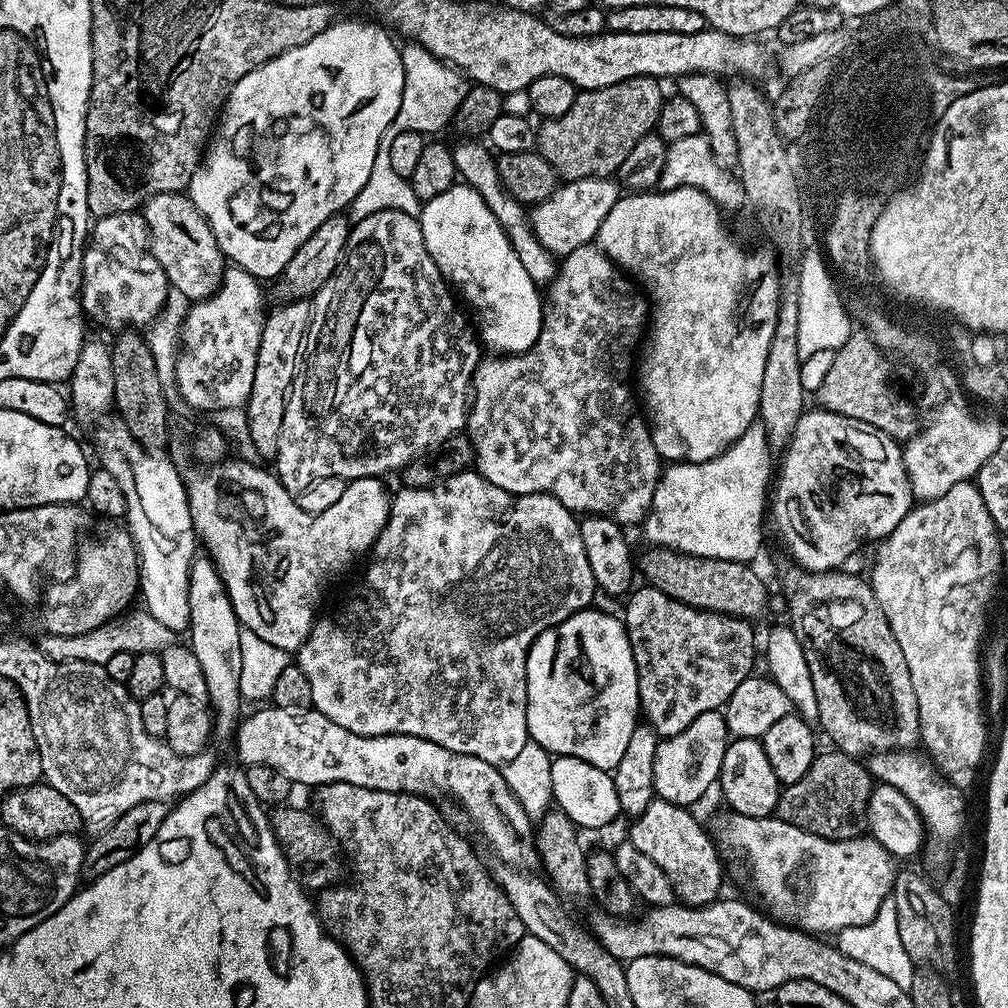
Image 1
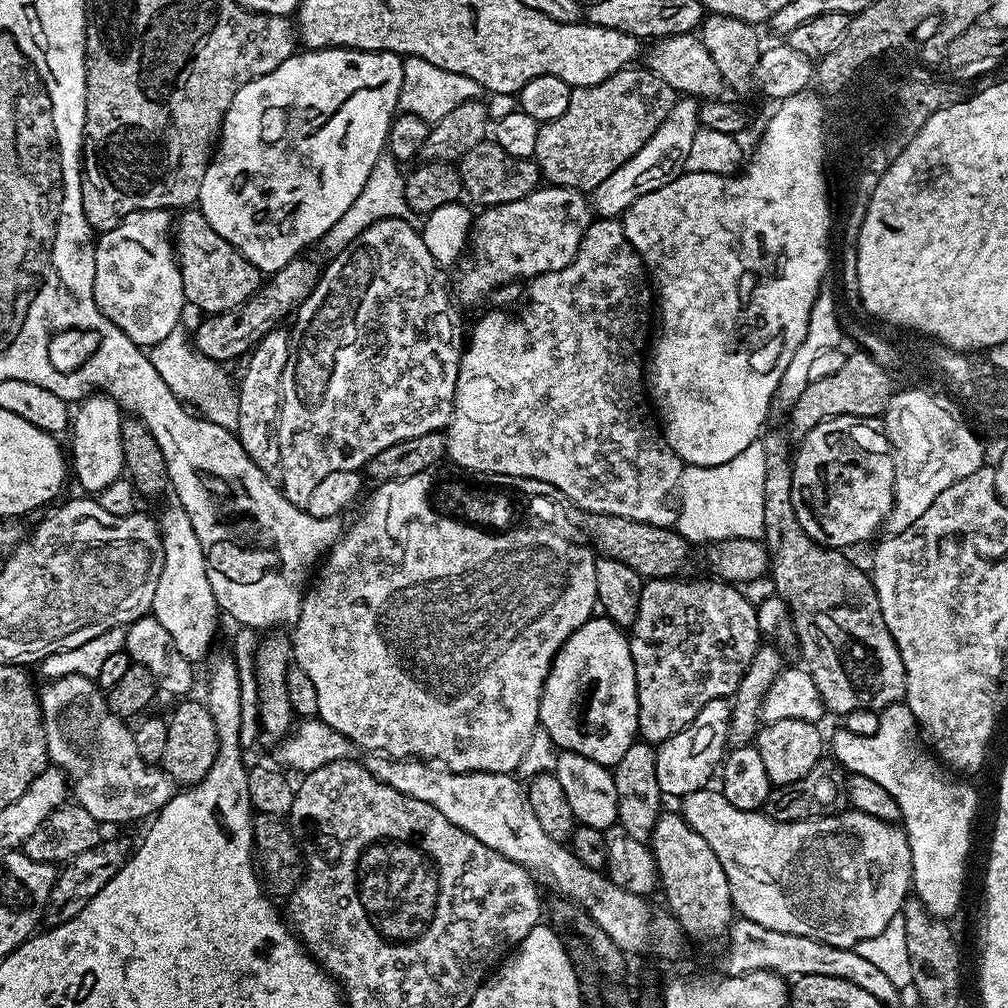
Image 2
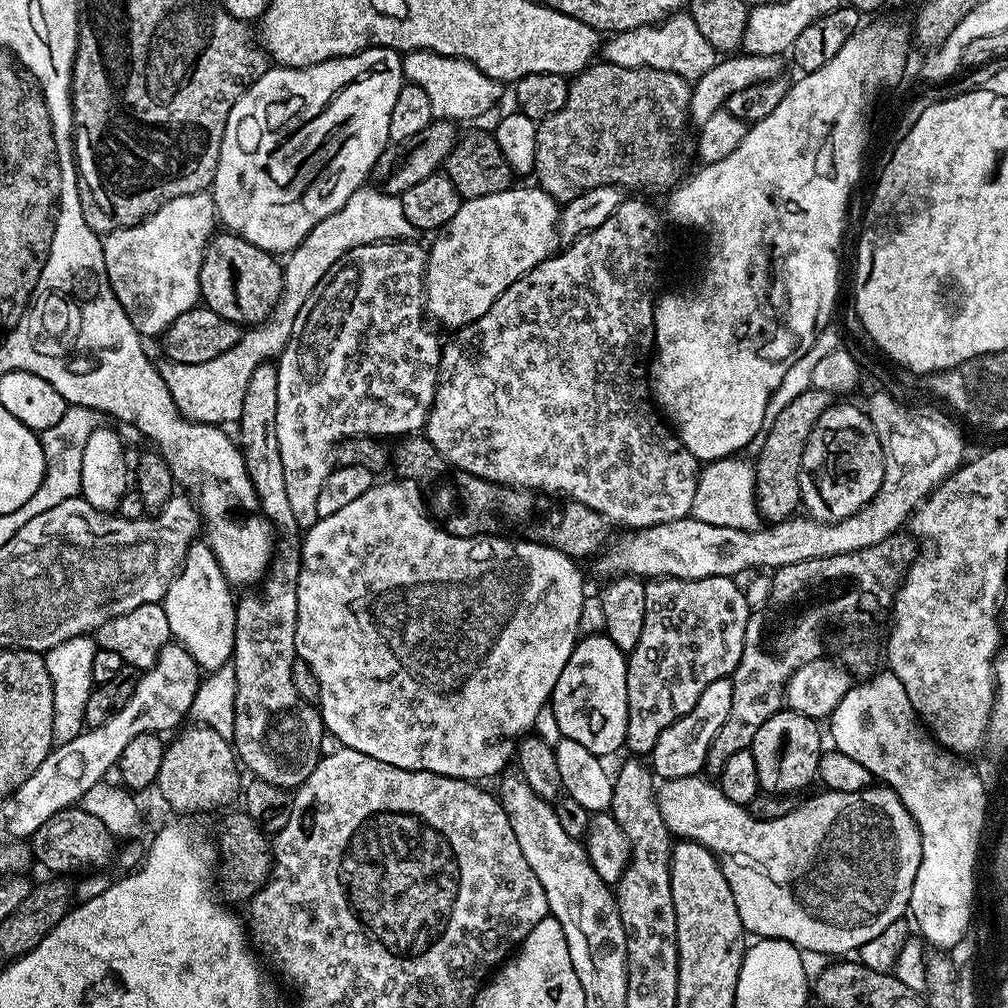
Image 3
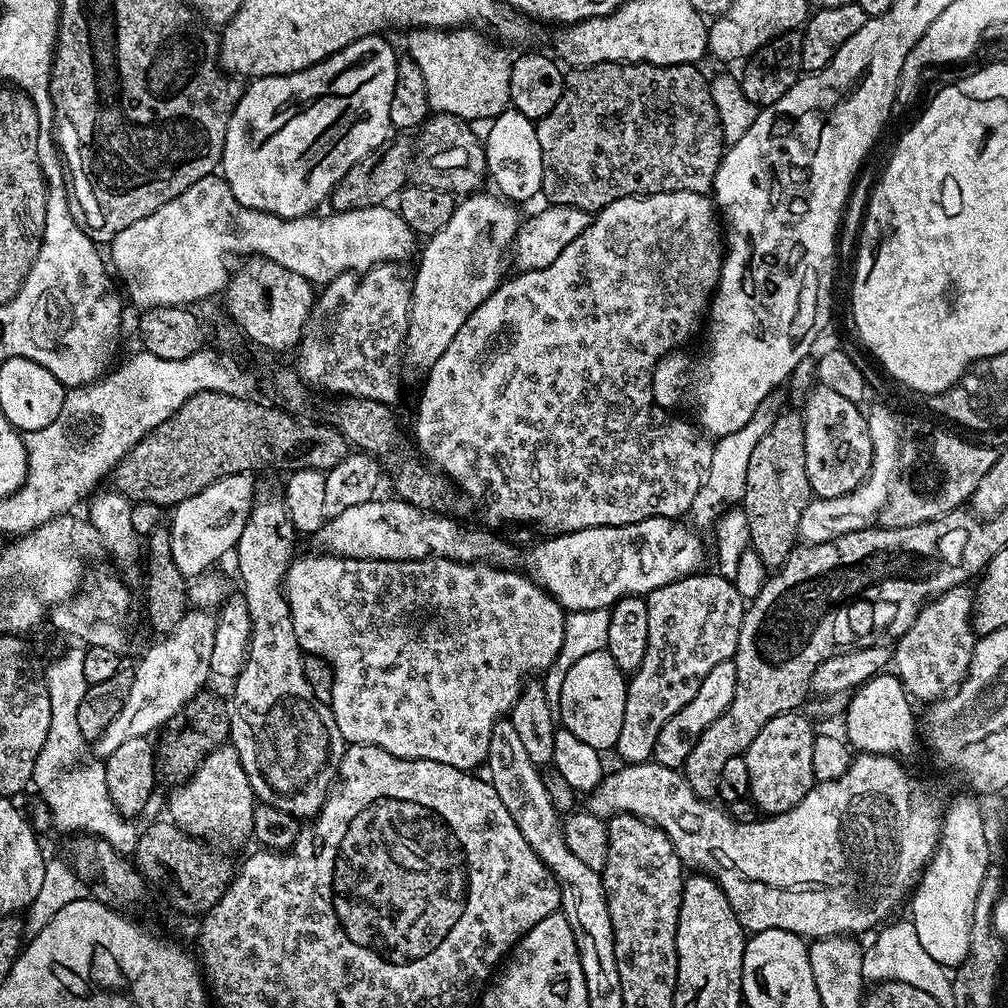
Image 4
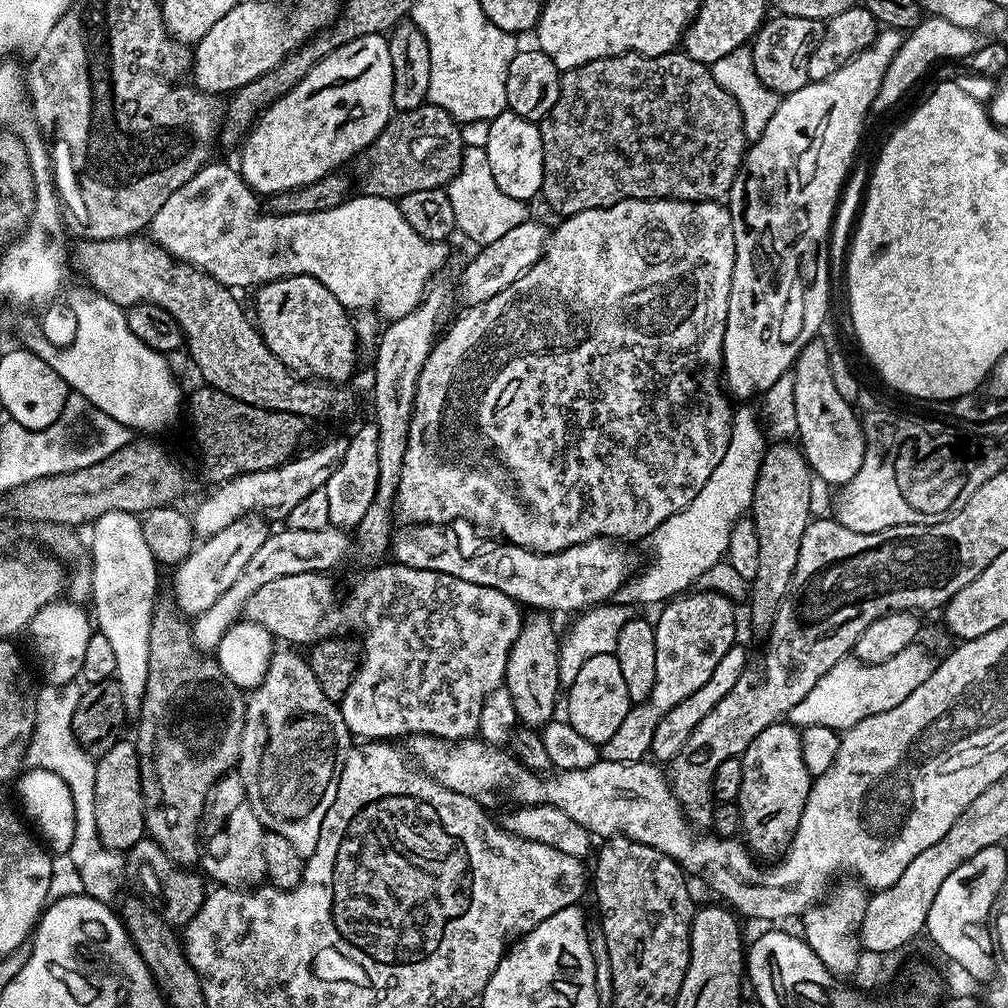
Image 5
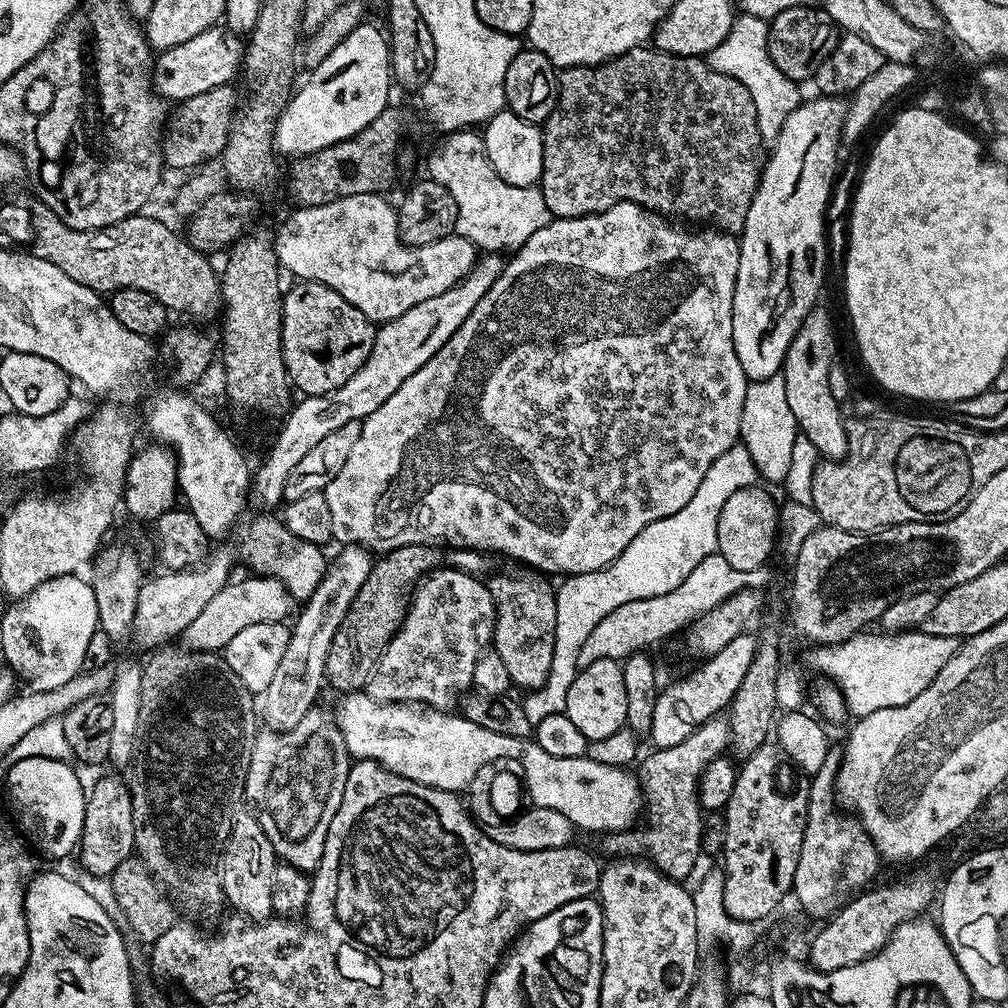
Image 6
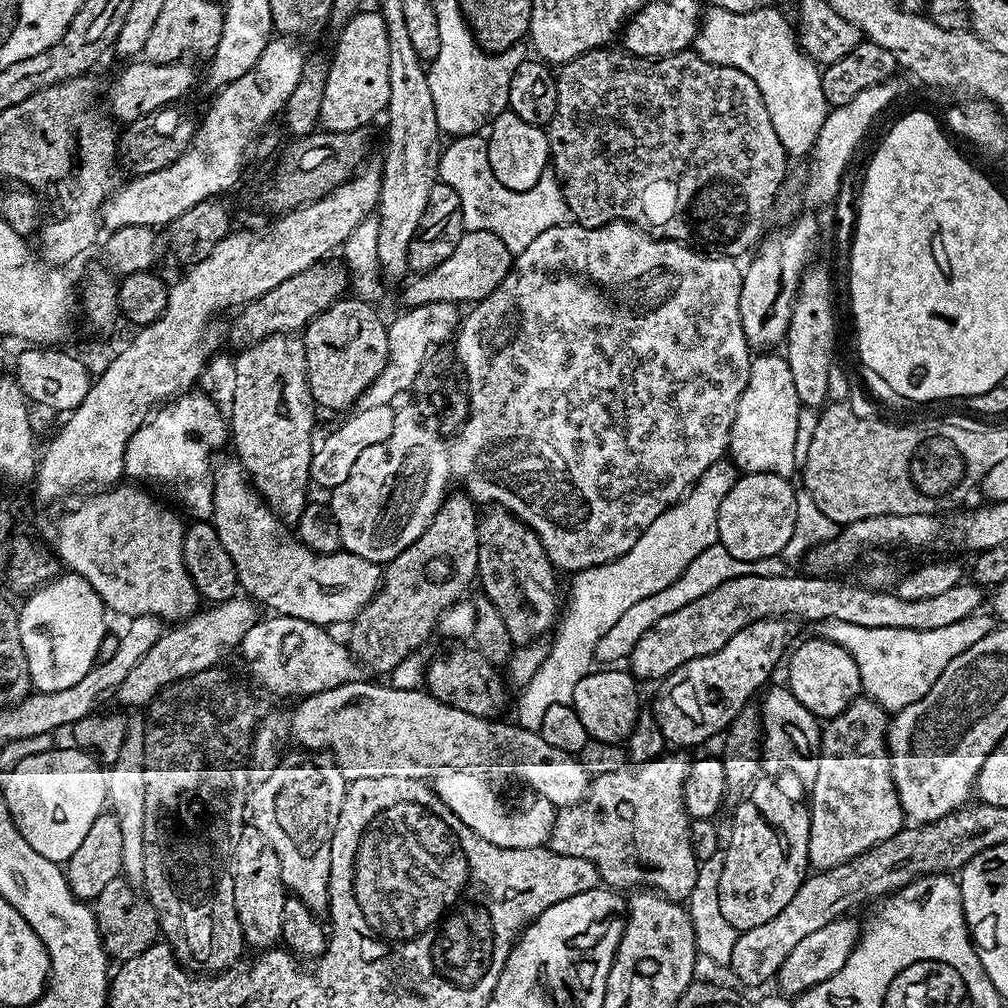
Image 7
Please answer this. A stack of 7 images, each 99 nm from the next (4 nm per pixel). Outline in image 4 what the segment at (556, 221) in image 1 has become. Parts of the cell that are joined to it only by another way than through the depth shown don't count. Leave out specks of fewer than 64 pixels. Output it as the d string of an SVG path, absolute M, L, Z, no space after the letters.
M476 192L461 199L454 214L450 216L450 221L446 222L442 230L429 237L424 250L421 249L418 270L415 269L413 275L411 314L404 348L405 363L421 372L432 368L454 336L469 323L474 310L493 293L505 277L504 256L516 239L522 218L518 216L515 209L517 207L511 201L486 193Z

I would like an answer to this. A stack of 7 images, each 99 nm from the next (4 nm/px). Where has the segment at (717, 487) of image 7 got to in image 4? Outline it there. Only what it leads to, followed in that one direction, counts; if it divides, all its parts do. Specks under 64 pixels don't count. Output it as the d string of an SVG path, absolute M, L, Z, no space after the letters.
M779 391L771 392L762 402L758 402L758 410L754 410L754 418L742 426L742 430L734 430L734 434L719 437L715 441L712 449L712 465L704 478L704 484L694 494L694 502L690 509L691 523L697 529L710 529L717 523L728 509L735 508L741 503L743 492L746 490L746 470L750 461L750 454L754 451L754 446L758 445L762 436L767 434L770 426L780 414L785 411L785 397L780 397Z

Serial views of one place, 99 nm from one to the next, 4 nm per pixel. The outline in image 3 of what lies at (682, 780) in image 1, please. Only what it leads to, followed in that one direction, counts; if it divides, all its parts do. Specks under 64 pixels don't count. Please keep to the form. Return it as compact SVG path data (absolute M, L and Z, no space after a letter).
M731 679L710 682L690 711L658 734L658 742L654 742L654 750L650 754L650 767L661 781L698 776L705 771L710 742L714 742L714 734L722 730L722 722L726 722L726 714L730 714L731 701Z

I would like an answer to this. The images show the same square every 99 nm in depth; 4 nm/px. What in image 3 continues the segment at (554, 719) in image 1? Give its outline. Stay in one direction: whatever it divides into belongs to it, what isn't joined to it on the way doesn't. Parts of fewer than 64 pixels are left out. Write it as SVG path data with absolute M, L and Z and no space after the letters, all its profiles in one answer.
M603 634L585 635L577 639L576 648L570 654L570 662L558 674L558 682L554 686L550 703L554 710L554 718L558 718L558 730L566 740L578 742L578 746L586 746L590 754L601 758L609 758L619 748L625 747L626 722L628 721L628 695L626 694L626 678L628 677L628 662L626 653L618 650L614 642Z

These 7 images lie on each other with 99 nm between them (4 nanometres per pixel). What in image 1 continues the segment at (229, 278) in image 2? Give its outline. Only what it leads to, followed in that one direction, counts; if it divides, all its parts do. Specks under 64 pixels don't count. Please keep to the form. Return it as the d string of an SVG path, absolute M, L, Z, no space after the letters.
M159 192L142 205L144 223L148 226L148 247L162 266L169 285L177 288L192 302L211 296L220 286L226 271L226 257L214 238L214 230L184 192Z

